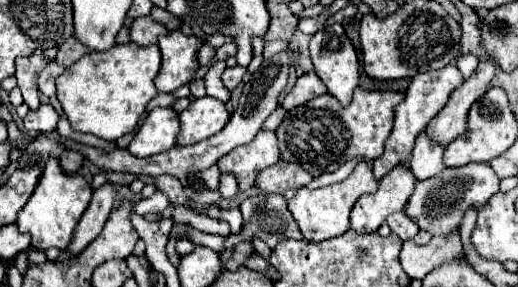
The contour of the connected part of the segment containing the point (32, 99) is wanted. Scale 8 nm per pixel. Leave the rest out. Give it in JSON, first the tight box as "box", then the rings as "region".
{"box":[17,49,47,109],"region":[[[37,49],[29,57],[19,57],[17,59],[17,81],[19,89],[23,93],[23,101],[29,105],[29,109],[39,107],[39,89],[37,89],[37,75],[41,69],[47,65],[47,57],[43,55],[41,49]]]}

